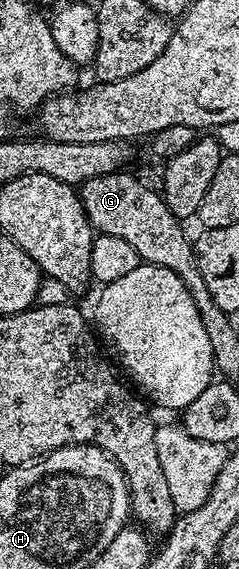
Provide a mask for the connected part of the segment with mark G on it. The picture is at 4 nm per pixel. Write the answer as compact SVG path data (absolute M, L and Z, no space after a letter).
M120 171L109 175L97 175L78 186L77 192L85 207L85 215L89 219L91 228L95 230L96 234L118 235L120 239L126 239L133 246L133 251L137 251L140 262L165 267L176 273L189 287L197 307L201 311L206 310L207 305L212 304L209 287L205 287L205 279L199 270L199 256L195 254L192 238L187 238L187 233L183 230L184 222L175 217L173 211L169 211L169 207L163 202L162 192L155 190L154 193L145 182L138 181L133 174L127 172Z

